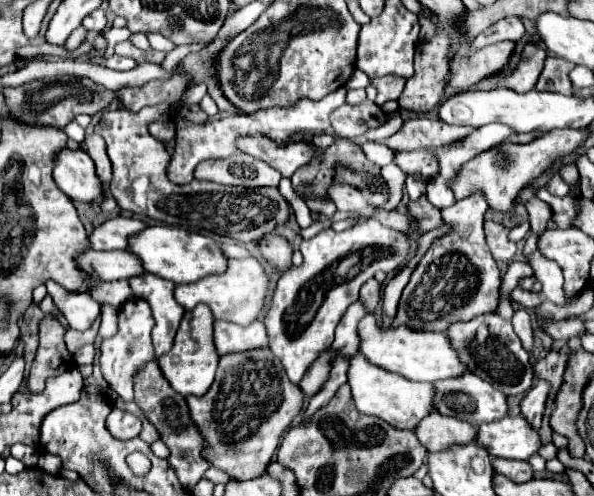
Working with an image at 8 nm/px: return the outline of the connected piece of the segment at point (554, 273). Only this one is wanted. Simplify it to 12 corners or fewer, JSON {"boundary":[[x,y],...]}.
{"boundary":[[539,252],[528,258],[535,278],[543,284],[545,298],[563,306],[563,276]]}

